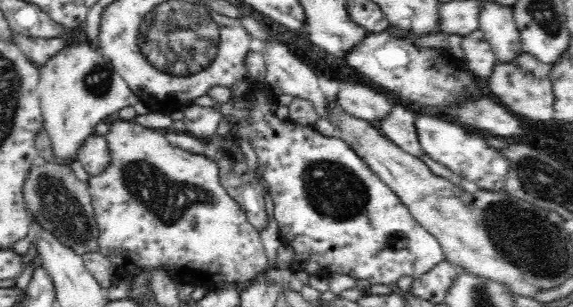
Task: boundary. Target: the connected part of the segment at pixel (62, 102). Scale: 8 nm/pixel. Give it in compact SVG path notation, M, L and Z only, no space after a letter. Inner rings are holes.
M71 43L59 56L39 67L38 92L42 131L47 135L50 159L61 167L79 163L79 153L87 141L97 134L97 126L117 117L122 107L131 105L137 114L149 113L149 108L118 74L114 74L103 55L89 43Z

